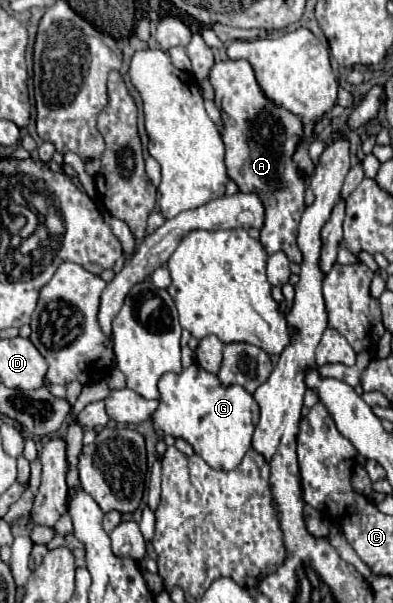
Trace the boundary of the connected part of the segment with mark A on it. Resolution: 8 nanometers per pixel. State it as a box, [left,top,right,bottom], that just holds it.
[209,59,305,265]

